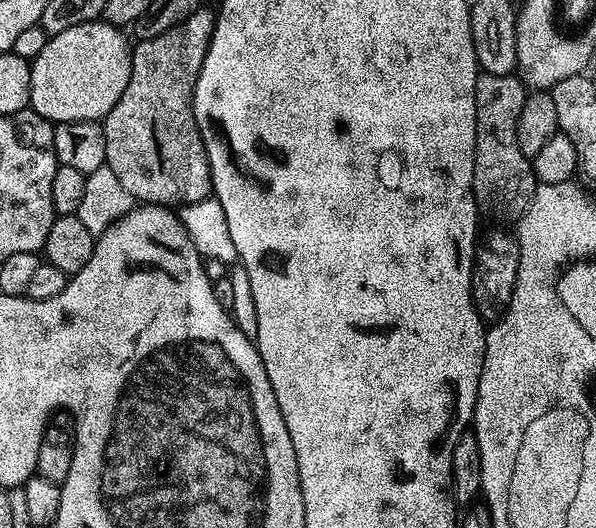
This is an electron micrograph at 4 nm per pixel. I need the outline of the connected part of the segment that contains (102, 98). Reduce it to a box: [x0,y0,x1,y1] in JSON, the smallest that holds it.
[30,20,132,124]

